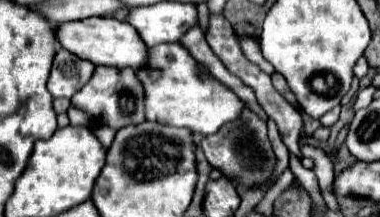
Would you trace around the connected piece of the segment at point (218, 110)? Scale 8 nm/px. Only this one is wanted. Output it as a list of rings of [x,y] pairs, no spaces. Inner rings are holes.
[[[161,43],[151,47],[147,65],[139,67],[135,75],[143,87],[145,117],[149,121],[167,123],[173,127],[187,127],[197,135],[217,133],[221,125],[235,121],[245,107],[245,103],[237,99],[237,95],[217,79],[197,79],[197,61],[179,43]],[[151,71],[159,71],[159,77],[151,77]]]

